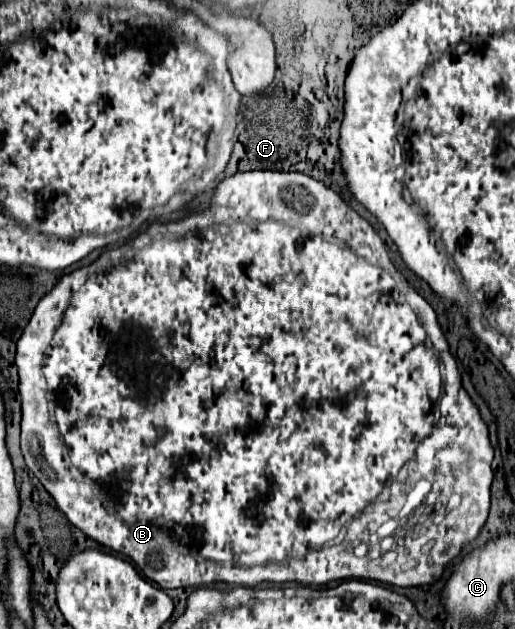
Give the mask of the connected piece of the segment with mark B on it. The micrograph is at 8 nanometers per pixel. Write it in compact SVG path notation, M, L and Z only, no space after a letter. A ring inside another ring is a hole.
M248 171L248 173L236 173L232 177L226 177L224 181L220 181L216 185L208 209L198 211L198 213L190 213L190 215L186 215L186 217L182 217L178 221L166 221L166 223L154 221L144 233L140 233L136 239L132 239L132 243L124 243L124 245L120 245L116 249L108 249L92 265L86 265L82 269L76 269L72 273L62 275L60 281L54 285L54 289L48 291L40 299L36 309L34 309L34 313L32 313L32 317L30 317L30 321L28 321L20 341L18 341L16 367L18 367L18 375L20 375L22 412L20 446L28 469L40 479L44 489L54 497L58 509L68 517L68 521L74 527L78 527L84 535L88 535L90 539L94 539L102 547L130 557L136 563L136 567L150 581L158 583L162 589L210 587L214 583L226 583L230 587L240 587L240 585L242 587L256 587L260 583L283 584L290 583L290 581L309 586L323 586L330 583L330 581L340 581L340 579L366 579L366 581L370 579L370 581L386 583L386 585L398 585L398 587L402 588L412 587L412 585L426 585L426 583L434 583L436 579L442 577L446 565L450 565L450 561L462 551L462 547L466 543L476 539L476 535L480 533L480 529L482 529L482 525L486 523L486 517L488 517L490 485L492 485L494 477L493 469L490 467L494 459L494 447L490 443L488 427L482 421L478 407L474 405L474 401L470 399L466 389L462 387L462 377L460 377L460 371L458 371L457 361L450 353L450 347L446 337L444 337L444 333L442 333L442 329L440 329L436 312L395 267L388 253L386 253L384 241L374 231L374 227L366 219L362 219L354 209L350 209L340 199L338 193L328 189L322 181L316 181L316 179L312 179L312 177L304 175L304 173ZM442 387L444 387L444 393L446 393L446 401L438 401L440 395L442 395ZM46 393L52 393L54 395L54 403L60 405L62 409L66 409L66 421L62 421L62 423L50 423L48 421L48 399L46 399ZM454 445L462 447L462 451L454 449ZM434 481L438 481L438 485L442 487L440 491L442 491L444 497L444 491L451 491L451 496L446 501L442 501L440 491L432 489ZM430 492L439 493L435 504L423 504ZM450 498L454 498L456 503L449 507ZM419 506L432 506L432 512L429 514L431 515L430 519L427 519L427 522L420 524L420 526L416 525L410 533L407 533L404 537L405 545L402 545L401 548L392 549L384 554L380 552L379 544L381 540L394 535L396 528L399 526L399 521L397 522L396 520L402 520L402 511L414 510Z

